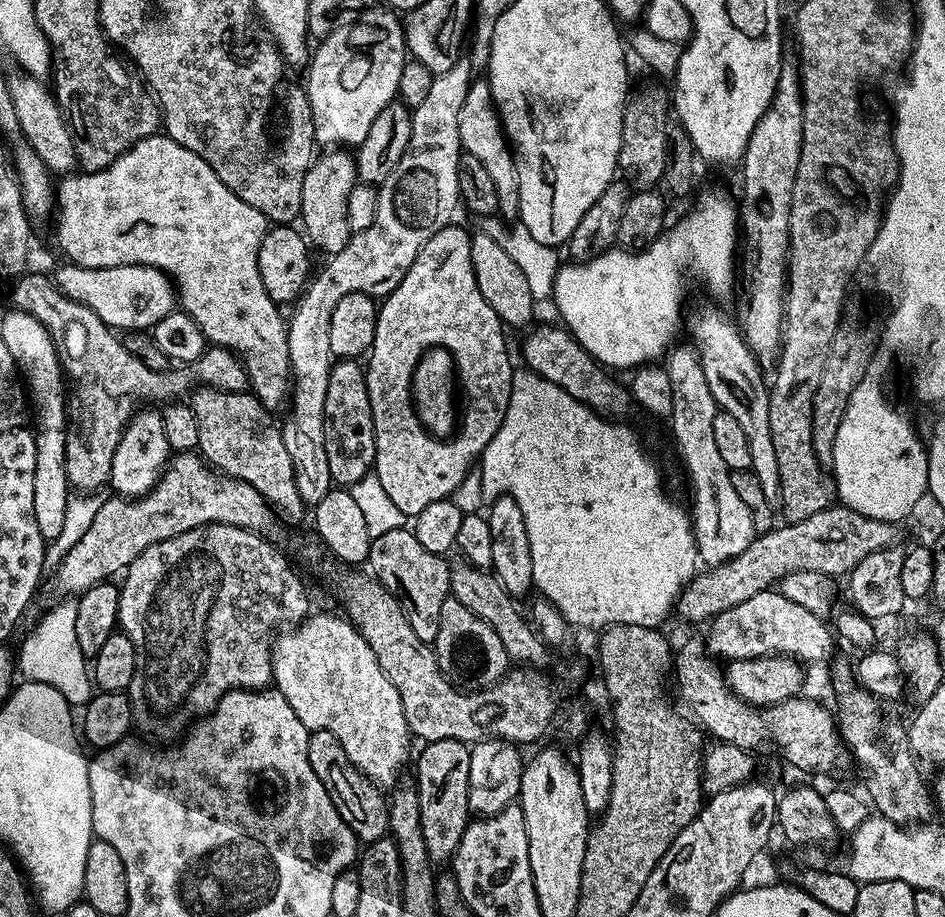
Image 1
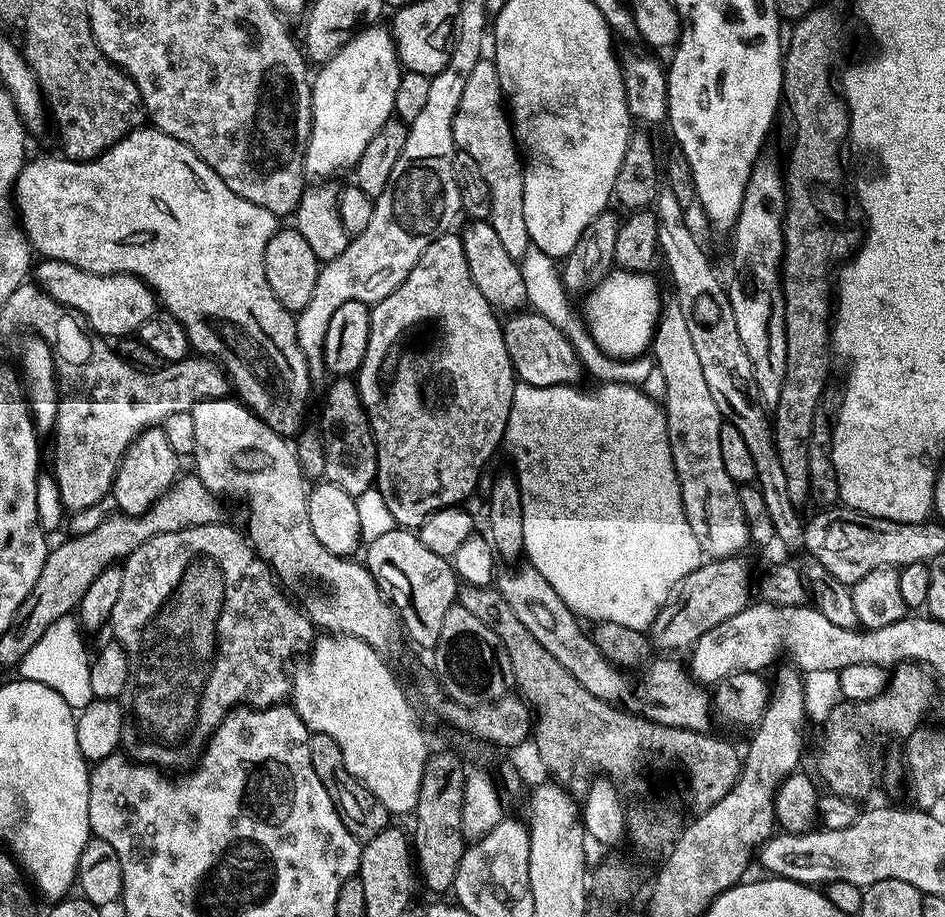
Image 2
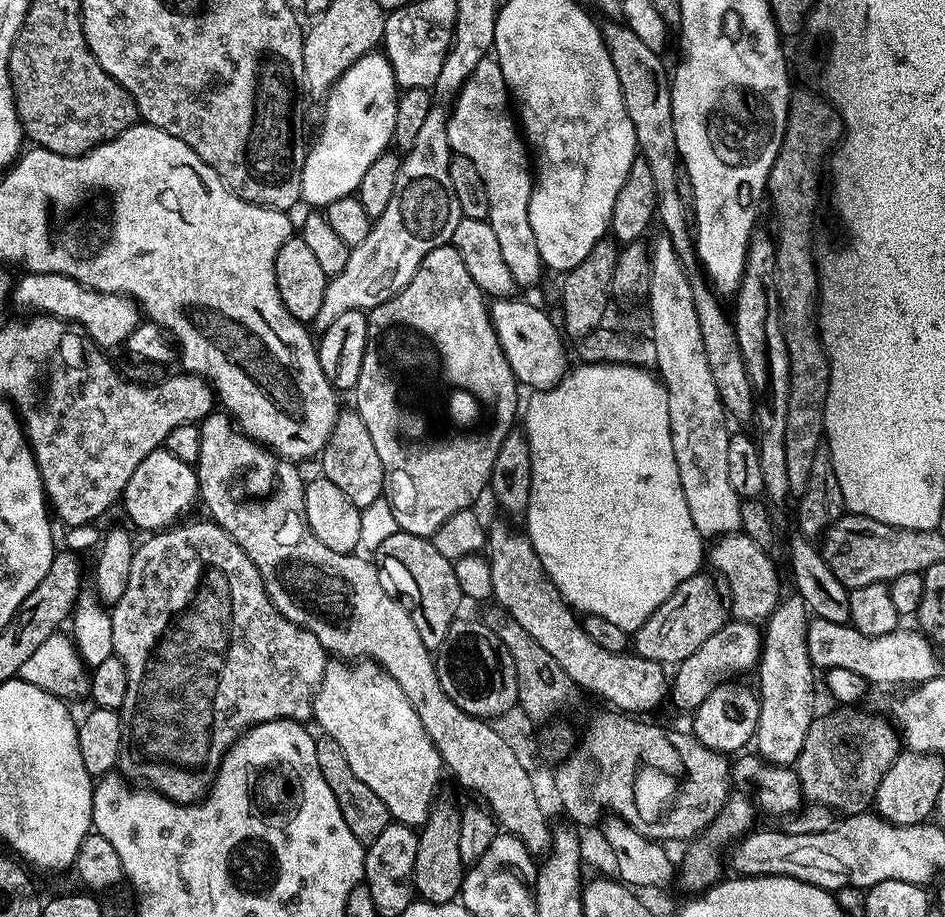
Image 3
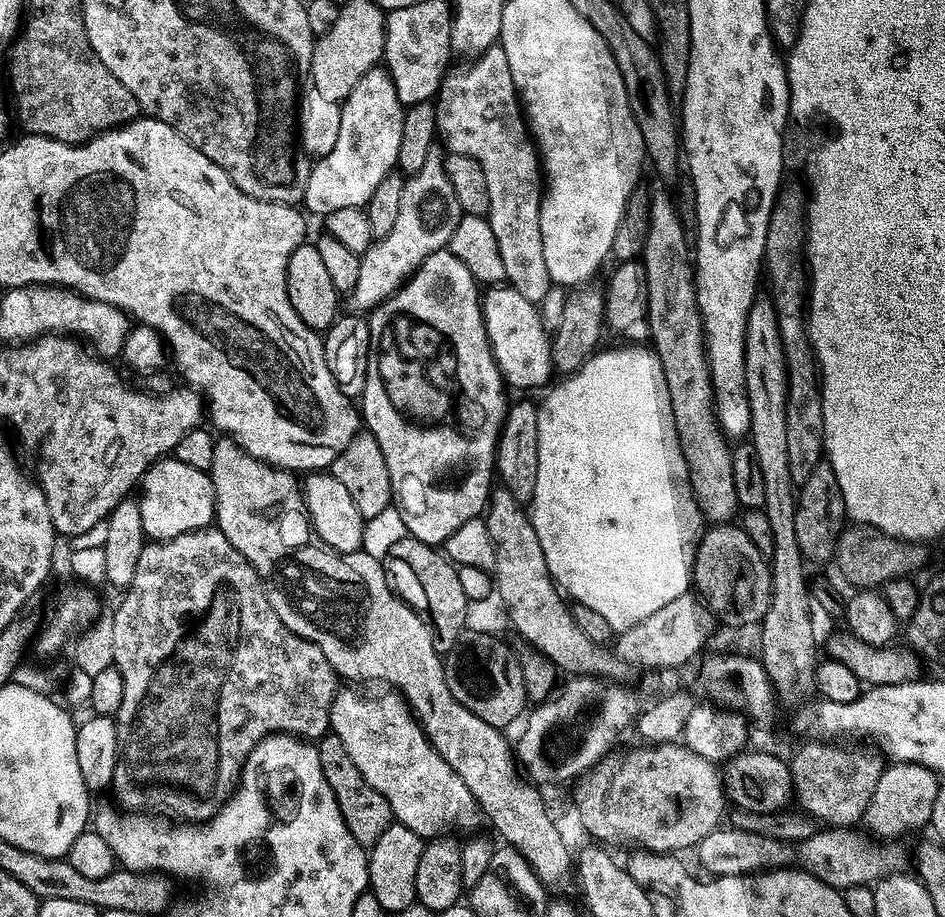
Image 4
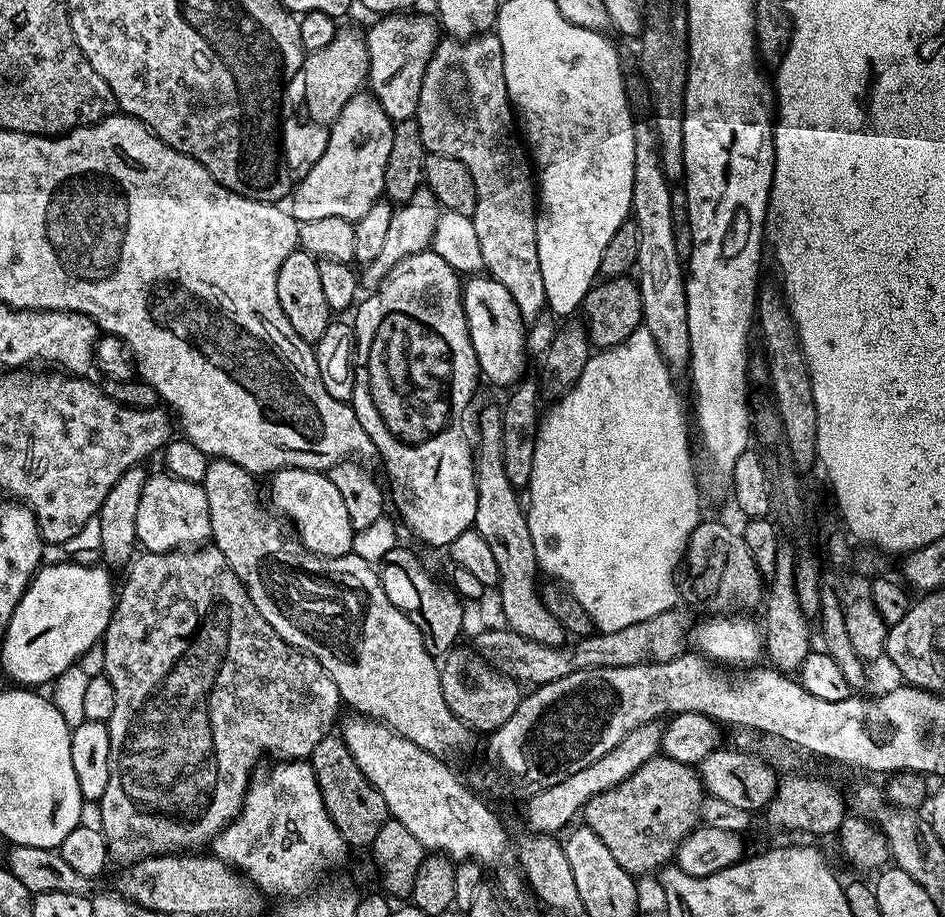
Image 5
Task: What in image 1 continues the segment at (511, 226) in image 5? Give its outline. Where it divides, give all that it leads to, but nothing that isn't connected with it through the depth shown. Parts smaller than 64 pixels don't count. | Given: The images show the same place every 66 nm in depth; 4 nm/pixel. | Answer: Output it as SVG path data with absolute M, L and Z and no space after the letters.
M473 79L466 90L466 102L462 102L462 110L458 110L458 138L461 149L467 155L478 158L486 174L490 174L490 182L494 182L498 196L499 215L512 216L516 211L521 211L520 190L516 183L516 158L512 154L508 137L504 135L504 126L496 111L496 103L492 100L487 79Z

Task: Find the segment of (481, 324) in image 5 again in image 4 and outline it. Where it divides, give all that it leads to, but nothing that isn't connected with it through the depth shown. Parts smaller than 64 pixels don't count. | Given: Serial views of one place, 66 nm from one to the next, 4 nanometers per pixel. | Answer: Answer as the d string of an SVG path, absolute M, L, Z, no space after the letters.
M492 286L487 289L488 293L482 296L482 317L484 320L485 334L488 336L488 344L492 349L492 356L503 379L509 385L516 388L536 388L539 384L547 385L548 372L550 373L550 336L544 333L544 324L540 316L535 312L533 301L519 296L510 286Z

